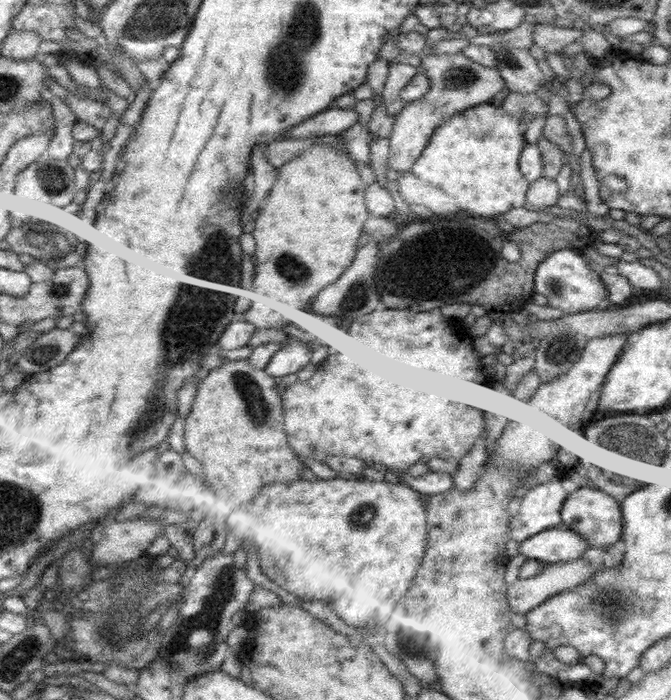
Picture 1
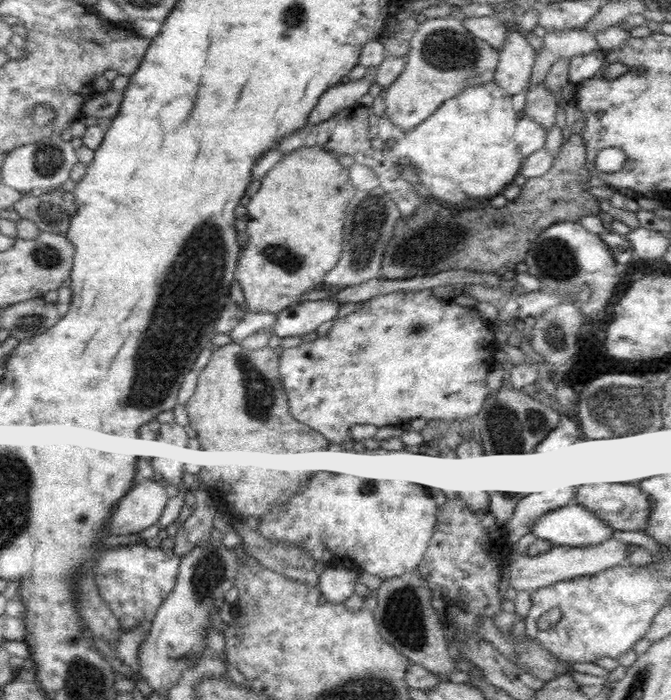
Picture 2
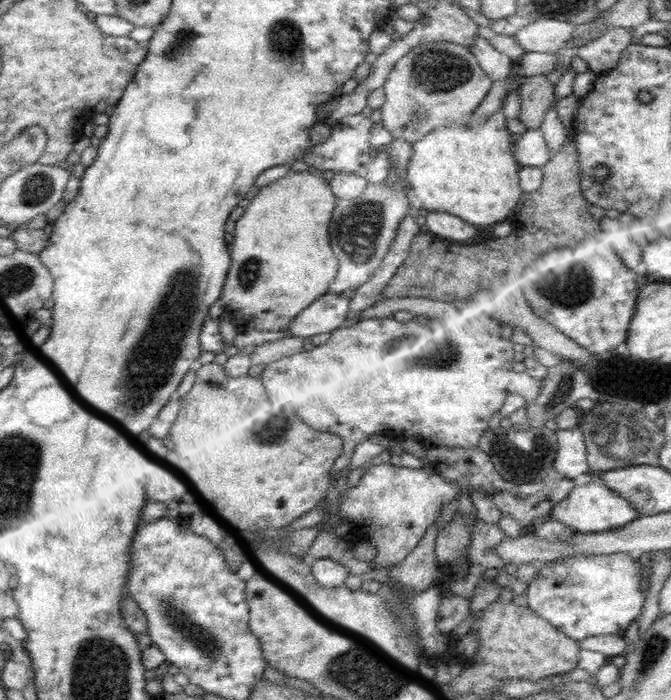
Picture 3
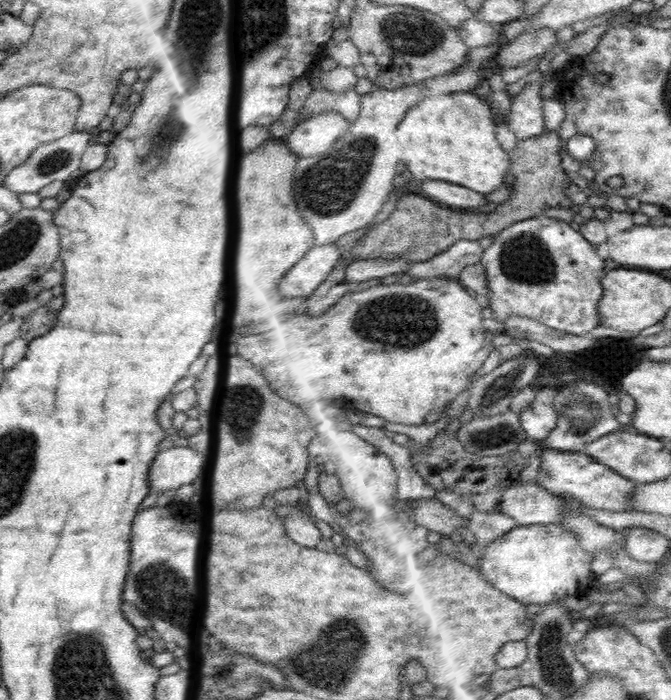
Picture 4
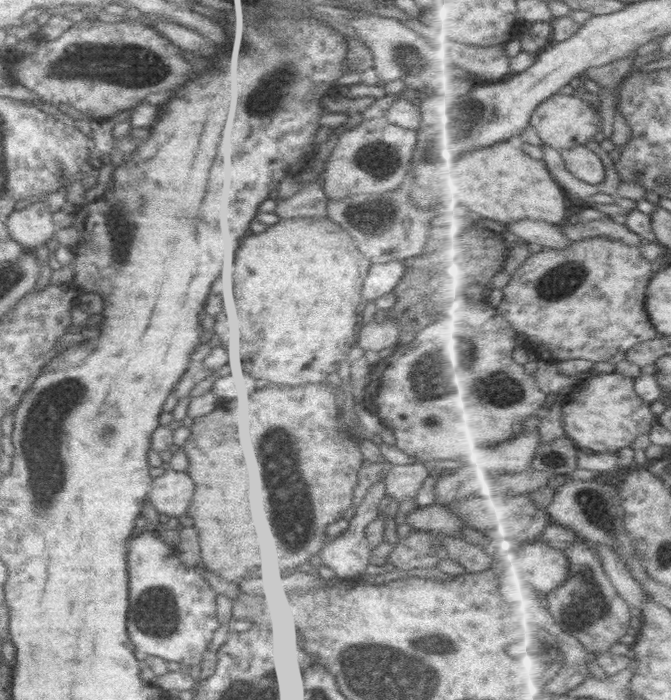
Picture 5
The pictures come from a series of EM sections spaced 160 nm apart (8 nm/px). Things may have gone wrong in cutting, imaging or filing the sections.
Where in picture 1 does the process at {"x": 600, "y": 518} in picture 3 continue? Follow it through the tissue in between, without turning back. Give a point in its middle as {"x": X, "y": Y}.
{"x": 558, "y": 545}

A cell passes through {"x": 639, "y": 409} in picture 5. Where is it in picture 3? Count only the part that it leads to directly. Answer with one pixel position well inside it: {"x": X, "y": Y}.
{"x": 571, "y": 460}

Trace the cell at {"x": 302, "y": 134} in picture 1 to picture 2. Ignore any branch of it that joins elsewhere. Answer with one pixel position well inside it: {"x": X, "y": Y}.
{"x": 342, "y": 96}

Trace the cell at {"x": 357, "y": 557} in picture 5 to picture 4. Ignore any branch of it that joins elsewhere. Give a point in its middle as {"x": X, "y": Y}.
{"x": 300, "y": 528}

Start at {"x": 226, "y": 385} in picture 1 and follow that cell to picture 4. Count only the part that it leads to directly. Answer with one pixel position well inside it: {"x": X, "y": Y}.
{"x": 226, "y": 433}

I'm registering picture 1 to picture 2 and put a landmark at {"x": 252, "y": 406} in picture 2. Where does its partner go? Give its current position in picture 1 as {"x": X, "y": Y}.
{"x": 252, "y": 436}

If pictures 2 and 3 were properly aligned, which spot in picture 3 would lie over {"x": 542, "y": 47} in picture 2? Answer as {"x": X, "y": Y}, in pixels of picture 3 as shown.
{"x": 534, "y": 62}

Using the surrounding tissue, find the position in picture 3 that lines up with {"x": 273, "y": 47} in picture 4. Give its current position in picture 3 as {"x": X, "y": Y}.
{"x": 297, "y": 95}

